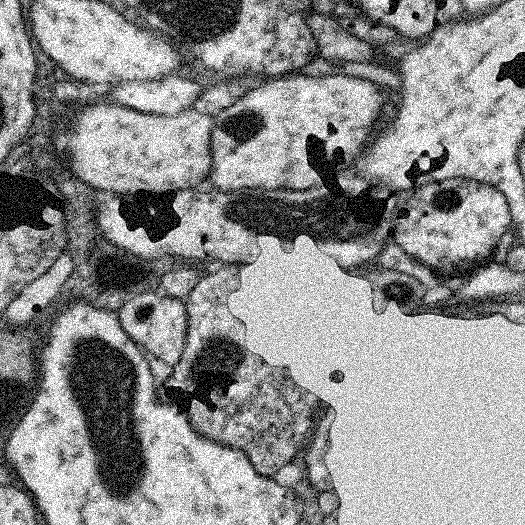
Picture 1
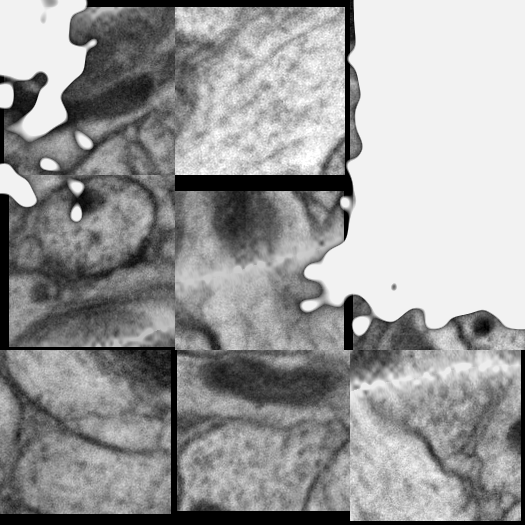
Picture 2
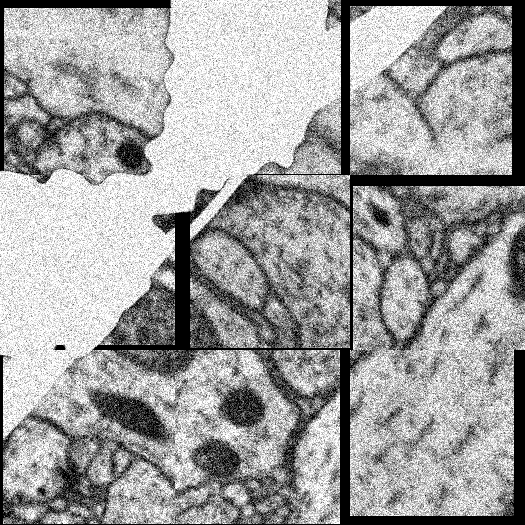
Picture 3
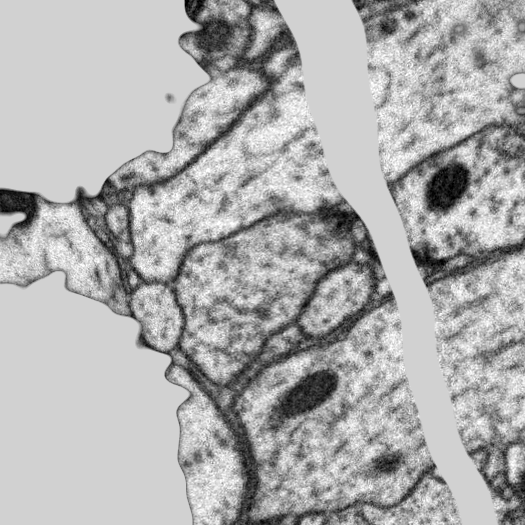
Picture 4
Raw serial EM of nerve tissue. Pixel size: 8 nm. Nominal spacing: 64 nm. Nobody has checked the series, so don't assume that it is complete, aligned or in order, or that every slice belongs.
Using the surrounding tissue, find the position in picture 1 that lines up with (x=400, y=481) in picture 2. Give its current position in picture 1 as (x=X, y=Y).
(x=218, y=488)

